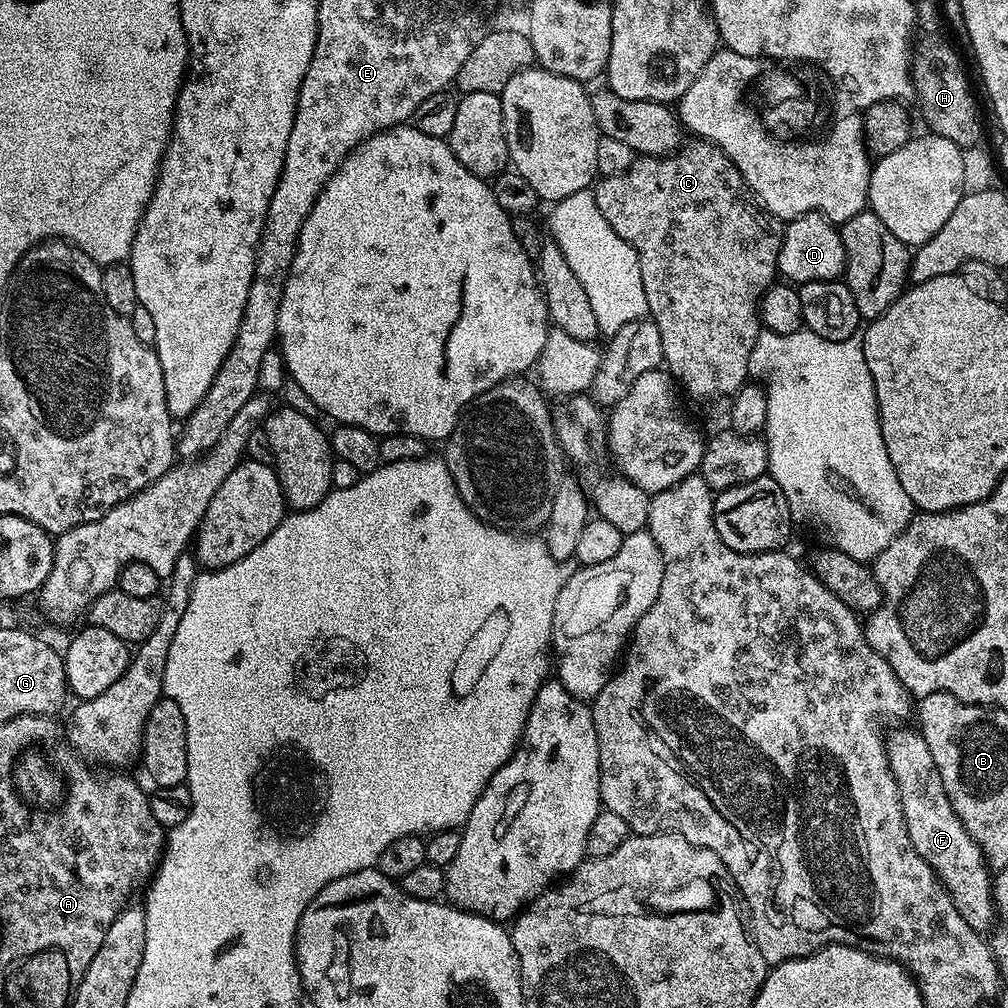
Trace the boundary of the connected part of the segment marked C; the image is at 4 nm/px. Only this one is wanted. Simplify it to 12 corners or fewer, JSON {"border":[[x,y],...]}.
{"border":[[717,144],[603,177],[663,363],[749,379],[784,224]]}

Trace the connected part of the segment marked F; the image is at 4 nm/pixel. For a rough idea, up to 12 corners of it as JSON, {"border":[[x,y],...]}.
{"border":[[930,746],[884,749],[914,850],[975,932],[997,919],[994,876],[966,834]]}

